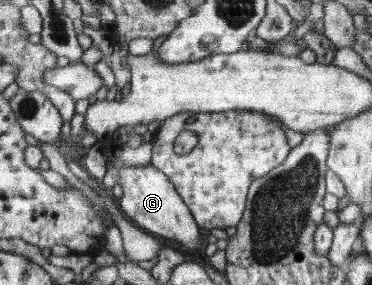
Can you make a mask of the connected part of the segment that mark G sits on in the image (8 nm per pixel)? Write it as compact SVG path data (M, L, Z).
M152 163L150 165L115 165L120 184L117 188L116 202L125 211L126 217L132 219L140 228L160 237L165 243L173 239L181 243L190 252L204 248L206 233L198 225L191 209L178 193L174 183Z

